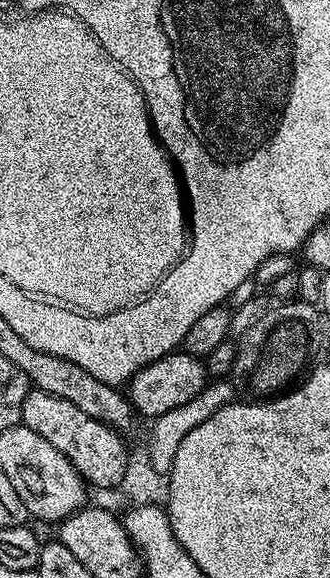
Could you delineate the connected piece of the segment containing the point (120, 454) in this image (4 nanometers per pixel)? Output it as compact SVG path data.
M34 388L25 397L23 411L21 412L21 424L27 426L35 435L47 439L59 455L63 455L75 467L81 480L90 486L114 489L120 484L124 473L128 469L131 454L125 450L121 442L122 434L103 422L96 421L67 399L57 398L42 390Z

